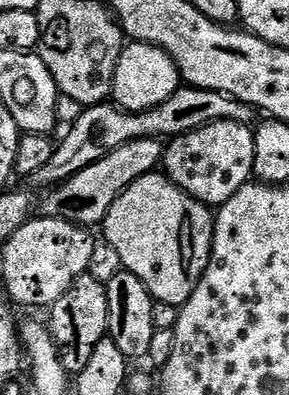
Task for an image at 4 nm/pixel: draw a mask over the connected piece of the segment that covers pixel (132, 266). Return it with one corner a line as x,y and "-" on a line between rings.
153,173
138,177
134,185
130,185
110,205
108,216
102,224
104,239
112,246
114,254
120,258
119,266
130,272
151,293
153,300
176,308
184,306
186,301
198,289
198,281
208,267
212,252
212,225
214,215
205,203
192,199
183,189
176,187
163,173

